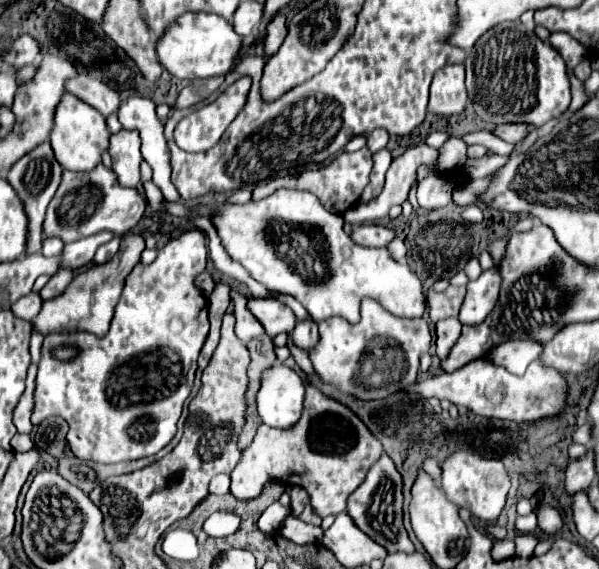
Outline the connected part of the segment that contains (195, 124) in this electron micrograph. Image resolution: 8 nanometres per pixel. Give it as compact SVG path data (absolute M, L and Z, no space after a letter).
M238 79L216 101L212 101L210 105L204 105L198 111L192 111L190 115L186 115L176 125L176 131L174 131L178 147L184 151L208 151L210 147L214 147L218 143L218 139L222 137L222 133L228 129L228 125L234 121L238 111L244 107L248 91L250 91L250 79Z

